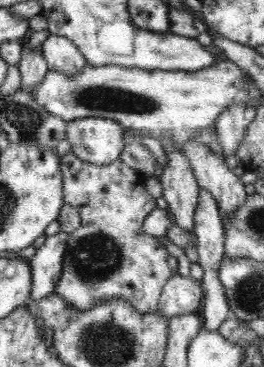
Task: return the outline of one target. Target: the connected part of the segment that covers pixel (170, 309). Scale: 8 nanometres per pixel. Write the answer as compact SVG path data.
M179 273L169 278L163 287L158 308L163 317L179 316L199 311L199 302L204 298L202 281L191 275L182 276Z

